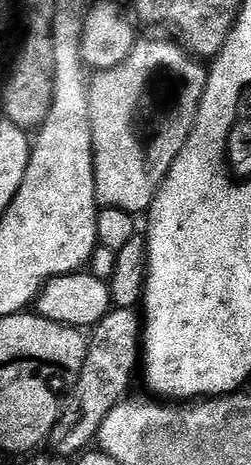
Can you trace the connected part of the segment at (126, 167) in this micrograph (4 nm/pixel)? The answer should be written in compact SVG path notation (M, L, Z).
M141 37L134 44L130 56L126 56L118 68L93 73L88 83L97 203L101 207L121 209L133 216L143 215L154 204L154 196L162 180L166 180L174 160L178 160L178 152L182 152L194 128L208 83L209 67L189 54L179 42L163 37Z

